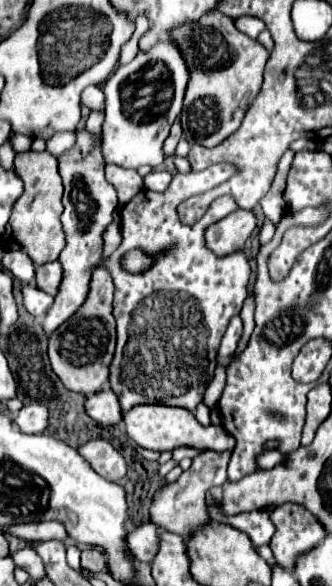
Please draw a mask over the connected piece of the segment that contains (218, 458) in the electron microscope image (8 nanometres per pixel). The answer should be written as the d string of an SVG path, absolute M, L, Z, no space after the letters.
M204 451L204 453L198 453L194 457L194 463L188 471L184 471L180 475L180 479L176 483L168 483L164 485L156 495L154 495L154 501L152 501L152 507L150 507L150 515L152 515L152 521L170 531L170 533L176 533L184 539L190 539L192 533L202 527L202 525L208 525L212 519L208 517L208 505L206 505L206 491L214 485L222 485L226 481L226 467L228 467L228 461L230 461L230 455L232 451Z

